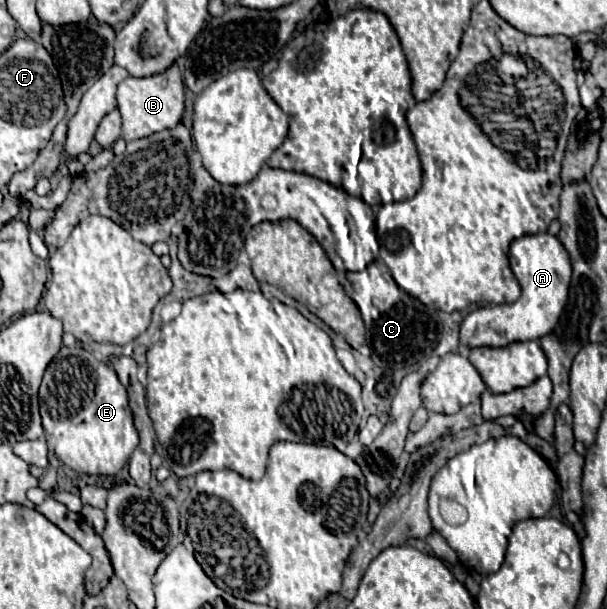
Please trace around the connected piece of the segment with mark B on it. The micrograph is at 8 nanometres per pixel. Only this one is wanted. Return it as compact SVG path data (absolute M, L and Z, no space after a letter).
M173 65L167 73L161 73L159 77L145 77L145 79L127 77L125 81L119 83L117 89L117 107L123 117L123 139L135 141L159 133L163 129L177 127L185 111L183 101L185 101L185 83L177 65Z

